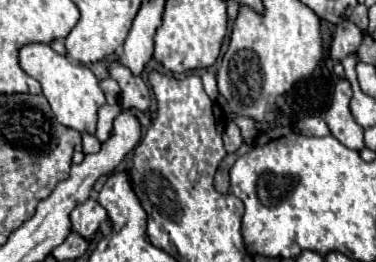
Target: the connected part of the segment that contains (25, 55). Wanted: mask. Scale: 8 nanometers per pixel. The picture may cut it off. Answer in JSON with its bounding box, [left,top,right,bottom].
[19,43,105,133]

